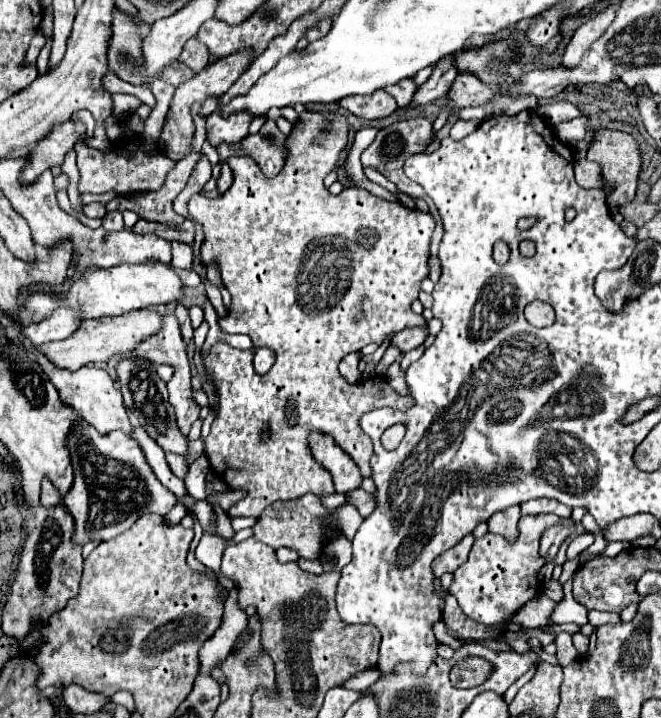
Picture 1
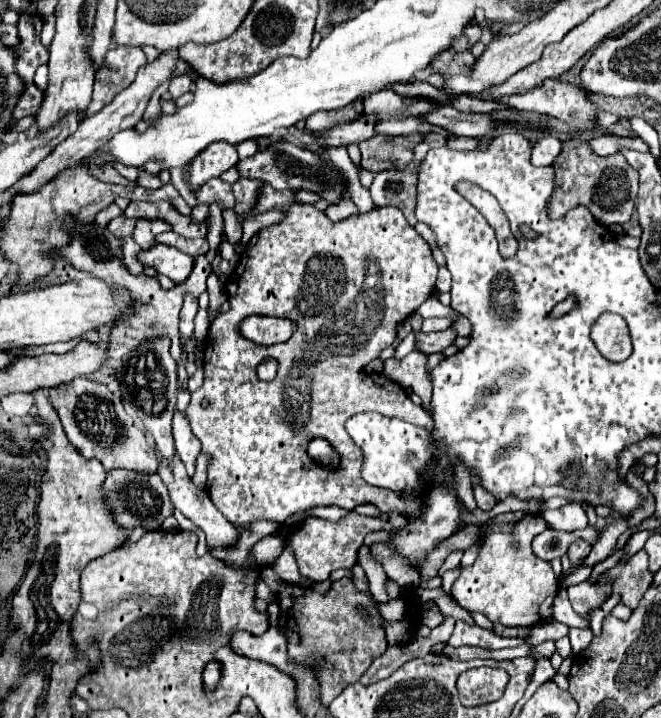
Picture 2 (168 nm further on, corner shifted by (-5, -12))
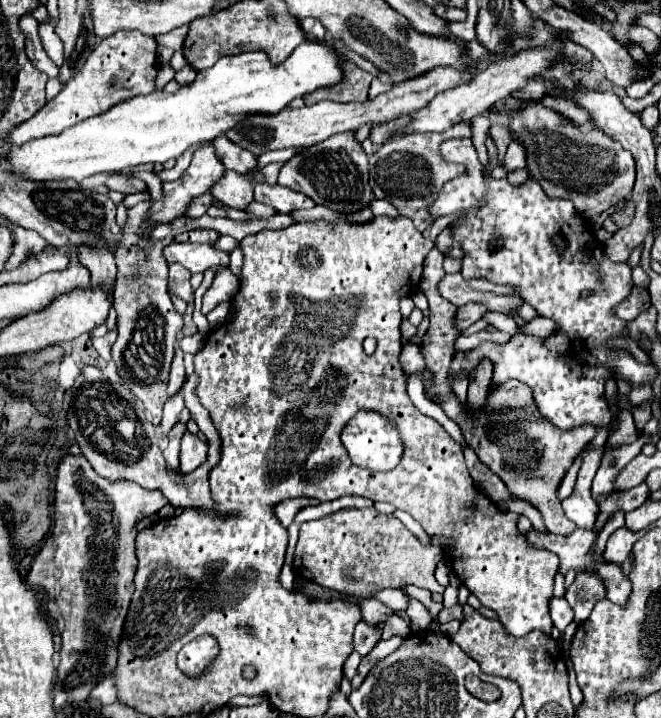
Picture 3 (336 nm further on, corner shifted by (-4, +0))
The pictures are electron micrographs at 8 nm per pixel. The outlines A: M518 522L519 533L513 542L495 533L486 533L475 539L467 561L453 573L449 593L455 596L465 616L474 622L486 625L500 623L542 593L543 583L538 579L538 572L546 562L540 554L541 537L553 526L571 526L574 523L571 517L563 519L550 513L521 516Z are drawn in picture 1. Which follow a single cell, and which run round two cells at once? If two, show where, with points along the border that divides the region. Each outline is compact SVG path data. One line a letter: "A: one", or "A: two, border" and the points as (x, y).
A: one

